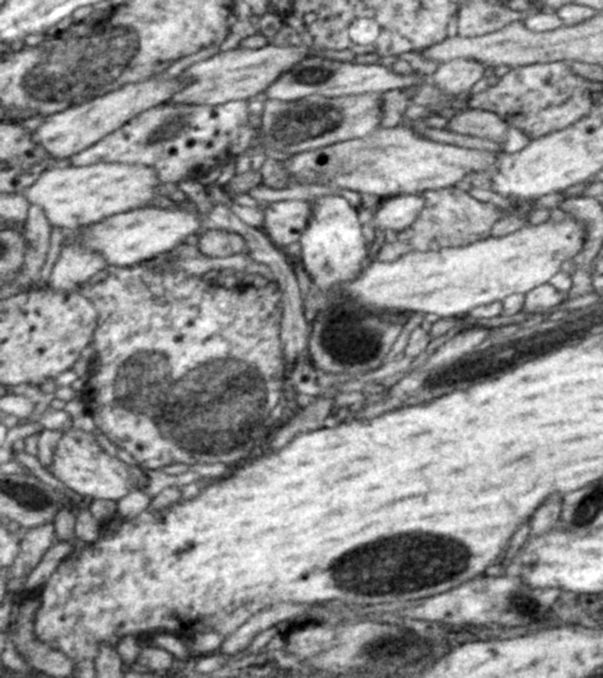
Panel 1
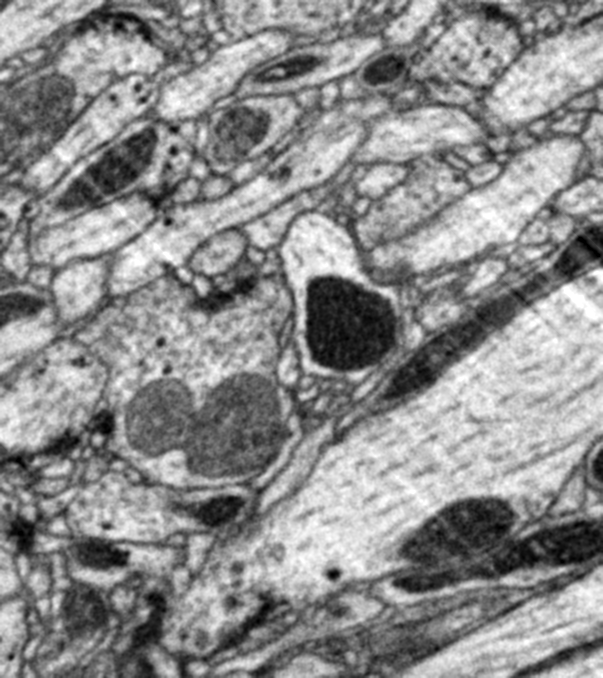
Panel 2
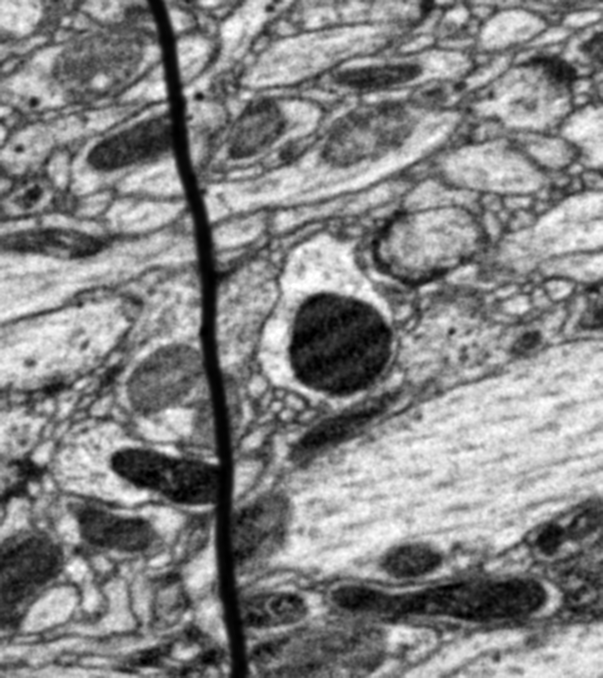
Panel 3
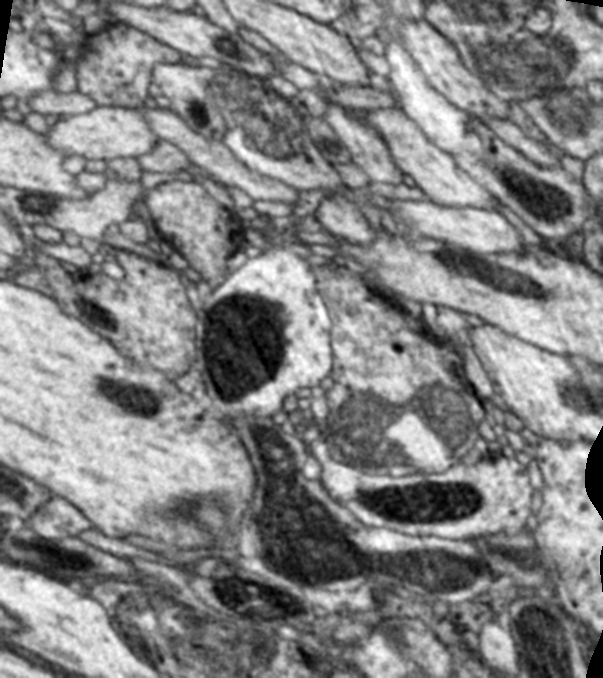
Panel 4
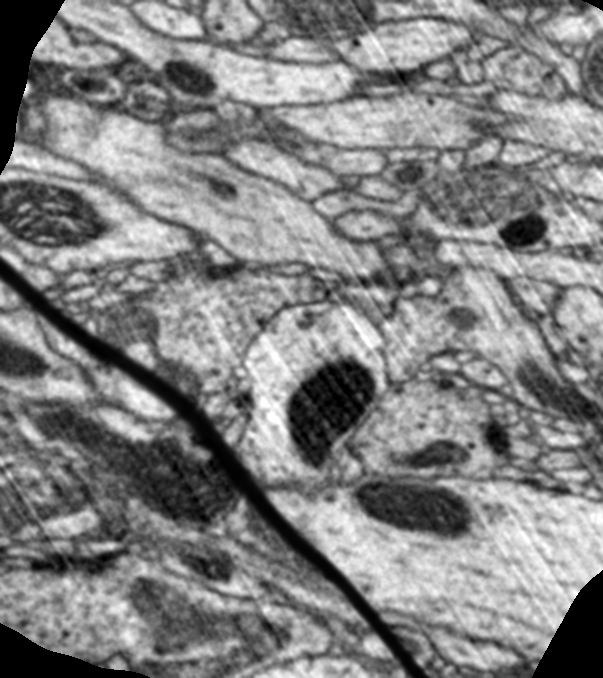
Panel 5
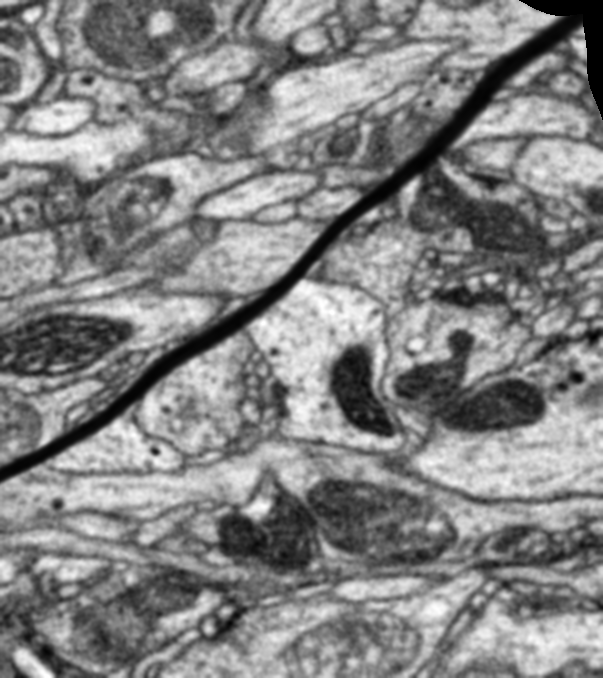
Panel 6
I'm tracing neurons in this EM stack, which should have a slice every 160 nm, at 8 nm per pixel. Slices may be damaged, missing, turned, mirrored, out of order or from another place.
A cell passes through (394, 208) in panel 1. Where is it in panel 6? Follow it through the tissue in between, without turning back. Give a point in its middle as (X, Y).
(498, 154)

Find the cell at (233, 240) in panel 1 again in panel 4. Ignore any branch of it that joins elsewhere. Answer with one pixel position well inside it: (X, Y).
(340, 217)

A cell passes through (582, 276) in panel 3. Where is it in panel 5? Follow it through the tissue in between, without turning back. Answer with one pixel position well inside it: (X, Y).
(474, 311)

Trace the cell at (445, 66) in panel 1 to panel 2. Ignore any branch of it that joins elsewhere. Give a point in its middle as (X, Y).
(425, 7)

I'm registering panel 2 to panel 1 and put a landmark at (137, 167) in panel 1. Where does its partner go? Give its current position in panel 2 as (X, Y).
(102, 209)

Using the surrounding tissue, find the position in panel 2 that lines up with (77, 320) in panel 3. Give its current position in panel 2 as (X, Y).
(63, 378)

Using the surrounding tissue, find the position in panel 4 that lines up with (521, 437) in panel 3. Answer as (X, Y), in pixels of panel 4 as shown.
(59, 392)

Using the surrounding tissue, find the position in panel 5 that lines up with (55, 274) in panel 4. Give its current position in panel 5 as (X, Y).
(525, 453)

